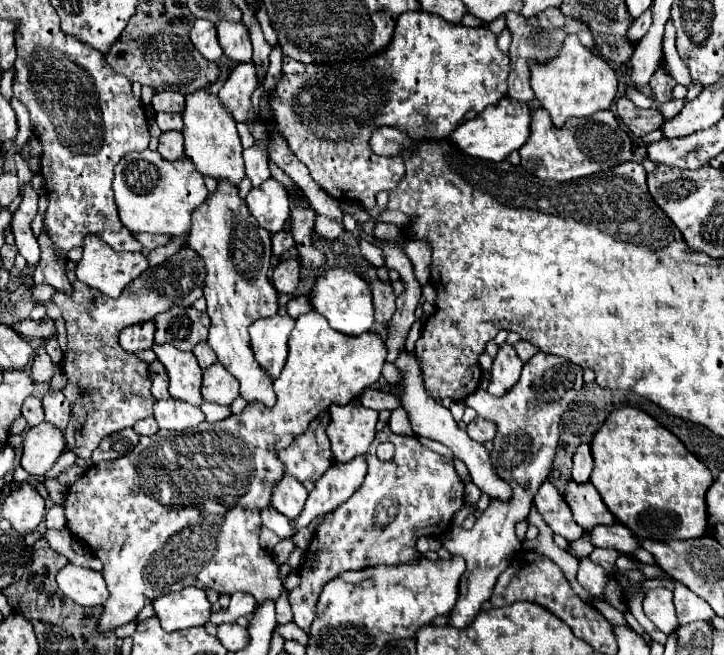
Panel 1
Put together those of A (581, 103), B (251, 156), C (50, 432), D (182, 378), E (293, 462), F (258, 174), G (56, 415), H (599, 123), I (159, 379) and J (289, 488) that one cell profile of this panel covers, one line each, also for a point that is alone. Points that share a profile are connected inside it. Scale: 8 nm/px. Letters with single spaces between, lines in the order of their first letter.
A
B F
C
D
E
G
H
I
J

